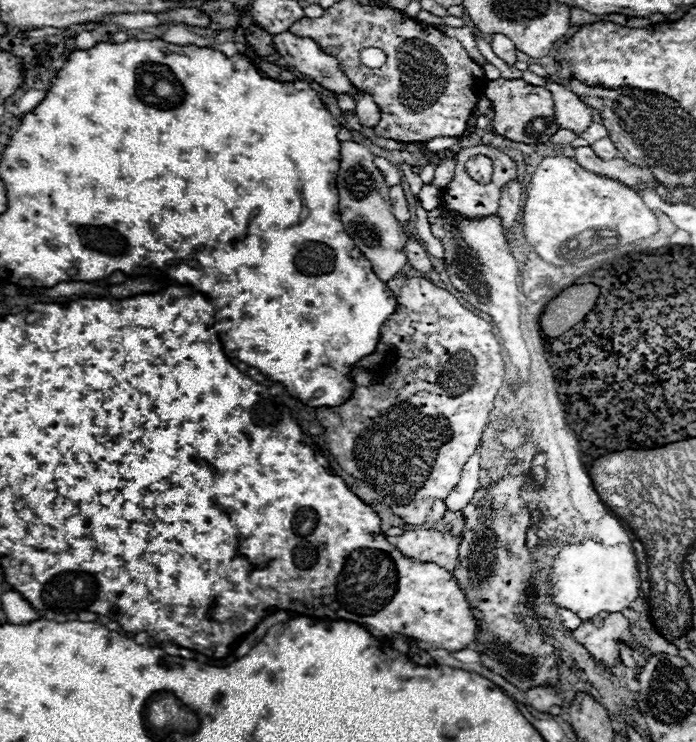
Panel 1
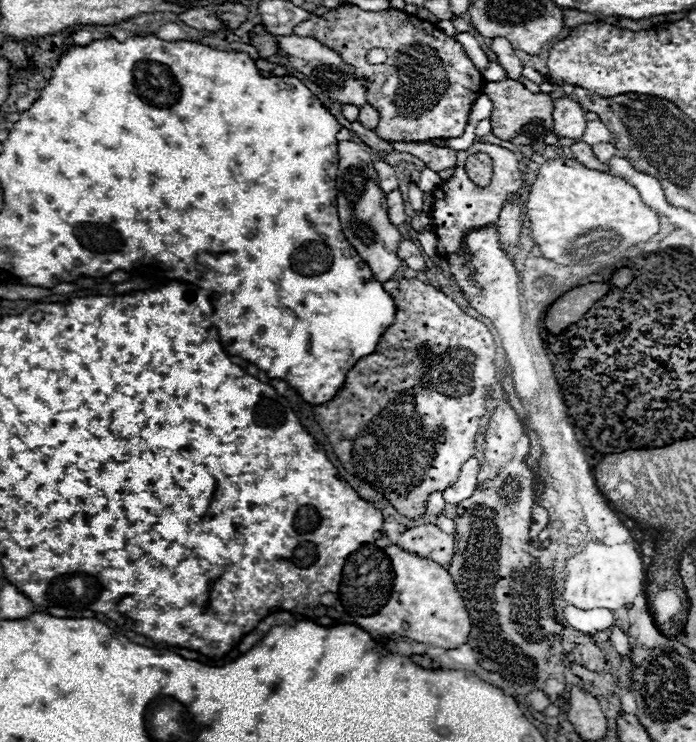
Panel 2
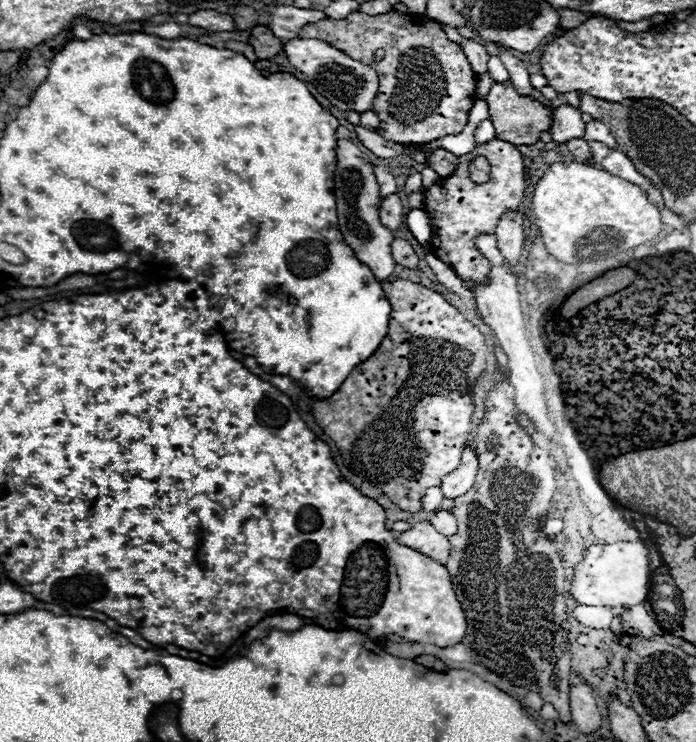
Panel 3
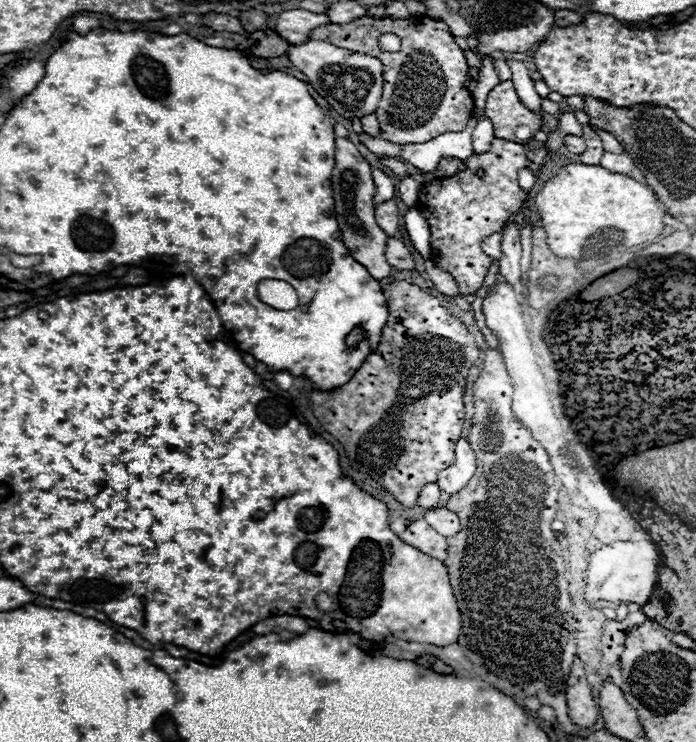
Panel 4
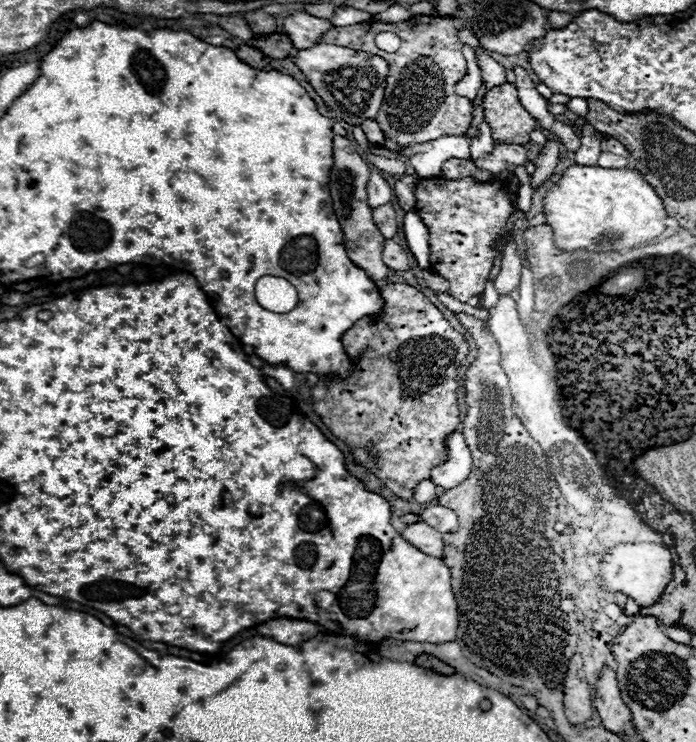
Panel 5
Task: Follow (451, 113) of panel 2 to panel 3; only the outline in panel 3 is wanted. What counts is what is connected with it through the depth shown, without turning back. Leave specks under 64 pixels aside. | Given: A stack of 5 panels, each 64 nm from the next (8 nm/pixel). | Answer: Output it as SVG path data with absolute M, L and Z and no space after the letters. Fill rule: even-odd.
M350 12L342 20L332 20L324 18L314 24L306 24L300 30L300 36L304 38L316 38L322 40L344 54L348 54L354 60L360 60L368 66L372 66L378 74L378 94L374 96L372 110L380 118L380 126L376 128L382 138L396 142L396 144L428 144L436 138L448 136L448 134L460 134L466 126L470 108L476 100L476 74L462 52L462 46L448 40L442 26L428 16L418 16L418 14L400 14L400 12L388 12L388 14L378 14L378 16L368 16L364 12ZM382 48L384 50L384 60L374 62L374 52Z

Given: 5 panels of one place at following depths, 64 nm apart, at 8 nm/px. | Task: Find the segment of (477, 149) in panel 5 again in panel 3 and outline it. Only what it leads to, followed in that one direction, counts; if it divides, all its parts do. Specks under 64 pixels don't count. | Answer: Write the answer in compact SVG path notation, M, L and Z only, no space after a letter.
M482 120L474 132L474 138L476 138L476 144L486 144L494 138L494 126L490 120Z

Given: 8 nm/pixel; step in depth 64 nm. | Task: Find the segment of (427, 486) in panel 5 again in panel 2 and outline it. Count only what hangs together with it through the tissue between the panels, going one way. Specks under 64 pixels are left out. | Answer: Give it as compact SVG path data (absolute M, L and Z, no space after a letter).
M432 492L430 494L428 504L426 504L426 512L434 514L434 516L440 516L444 512L444 498L442 498L440 492Z

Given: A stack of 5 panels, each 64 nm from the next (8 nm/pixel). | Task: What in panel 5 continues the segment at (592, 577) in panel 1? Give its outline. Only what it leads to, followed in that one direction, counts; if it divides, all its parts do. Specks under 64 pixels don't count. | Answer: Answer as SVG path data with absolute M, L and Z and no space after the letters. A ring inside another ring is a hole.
M642 542L642 544L620 544L612 548L604 560L600 560L598 568L600 584L606 586L608 592L620 592L636 600L638 606L650 606L656 602L656 598L662 594L666 584L672 578L672 558L664 544L654 542ZM634 572L634 574L626 574Z

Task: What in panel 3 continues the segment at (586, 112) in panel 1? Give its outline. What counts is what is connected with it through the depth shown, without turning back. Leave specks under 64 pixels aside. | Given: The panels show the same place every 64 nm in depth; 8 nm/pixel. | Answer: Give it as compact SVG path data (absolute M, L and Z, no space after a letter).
M562 104L552 114L554 114L554 120L552 120L550 134L554 142L566 142L566 140L584 136L582 112L578 108L570 104Z

